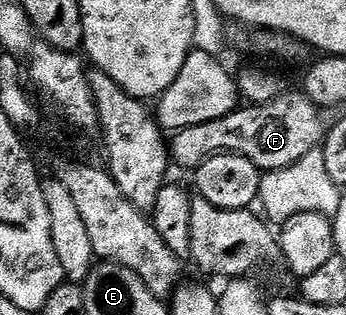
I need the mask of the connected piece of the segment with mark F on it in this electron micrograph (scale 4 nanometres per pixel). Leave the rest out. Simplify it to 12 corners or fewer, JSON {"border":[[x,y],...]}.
{"border":[[304,92],[172,134],[172,164],[220,153],[262,171],[321,149],[326,114]]}

